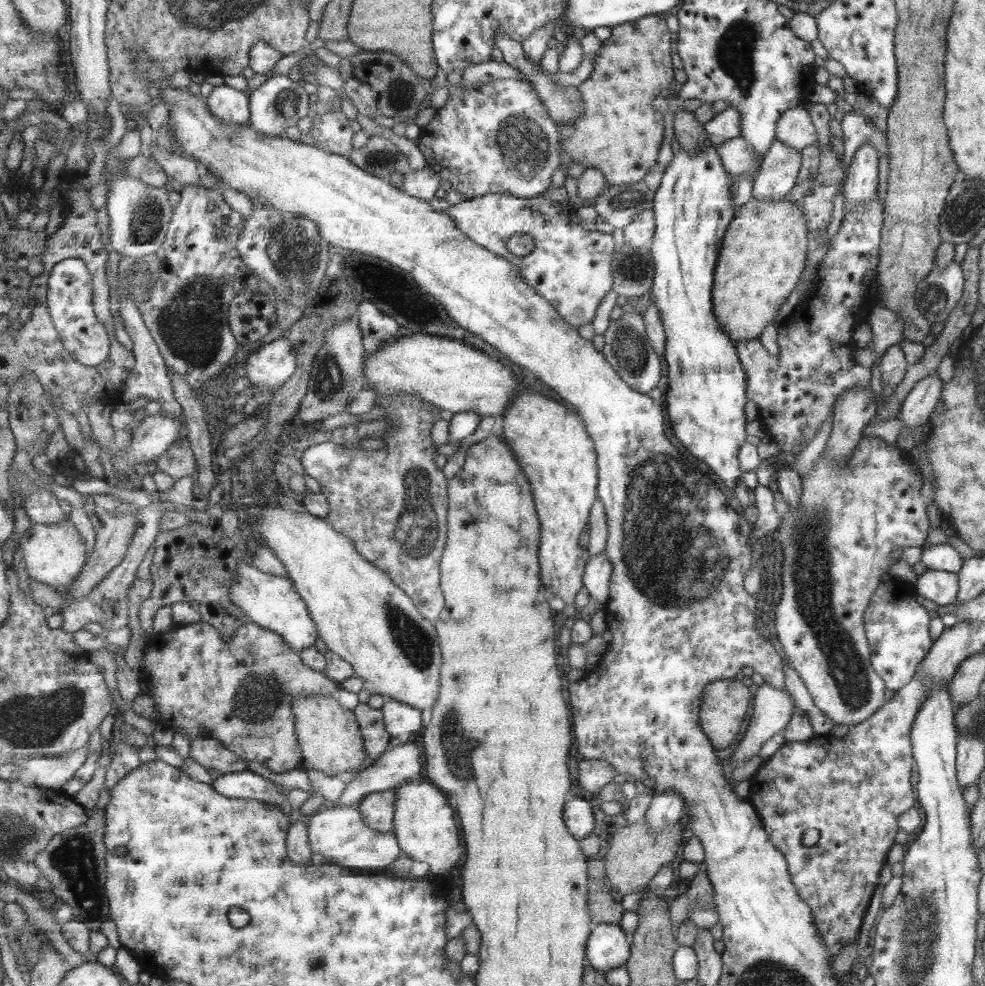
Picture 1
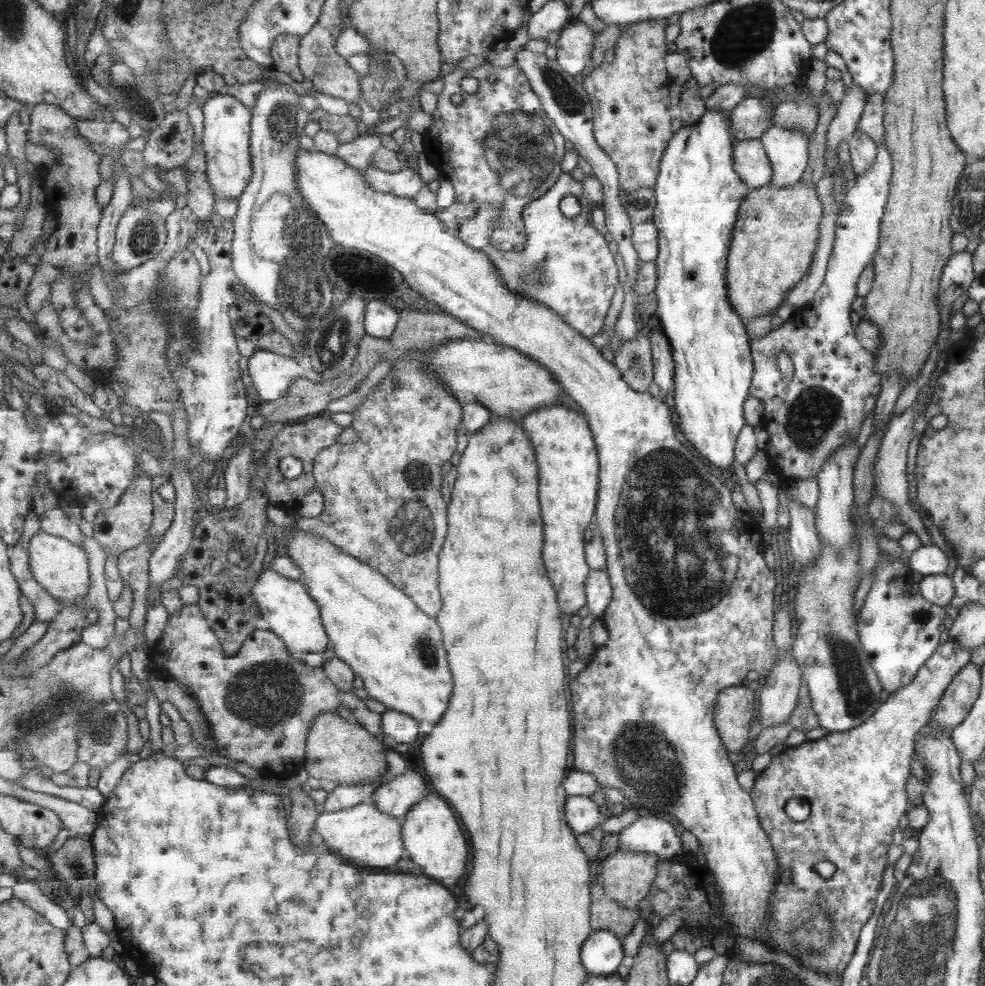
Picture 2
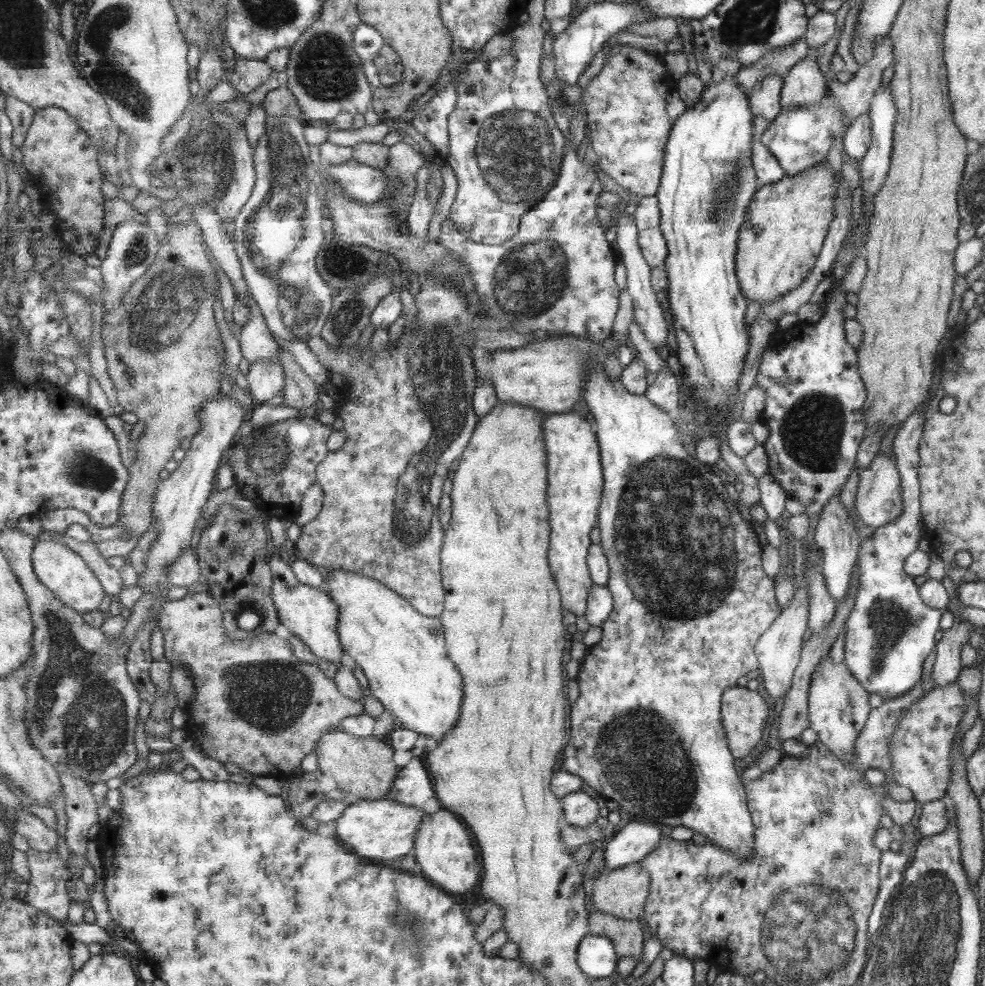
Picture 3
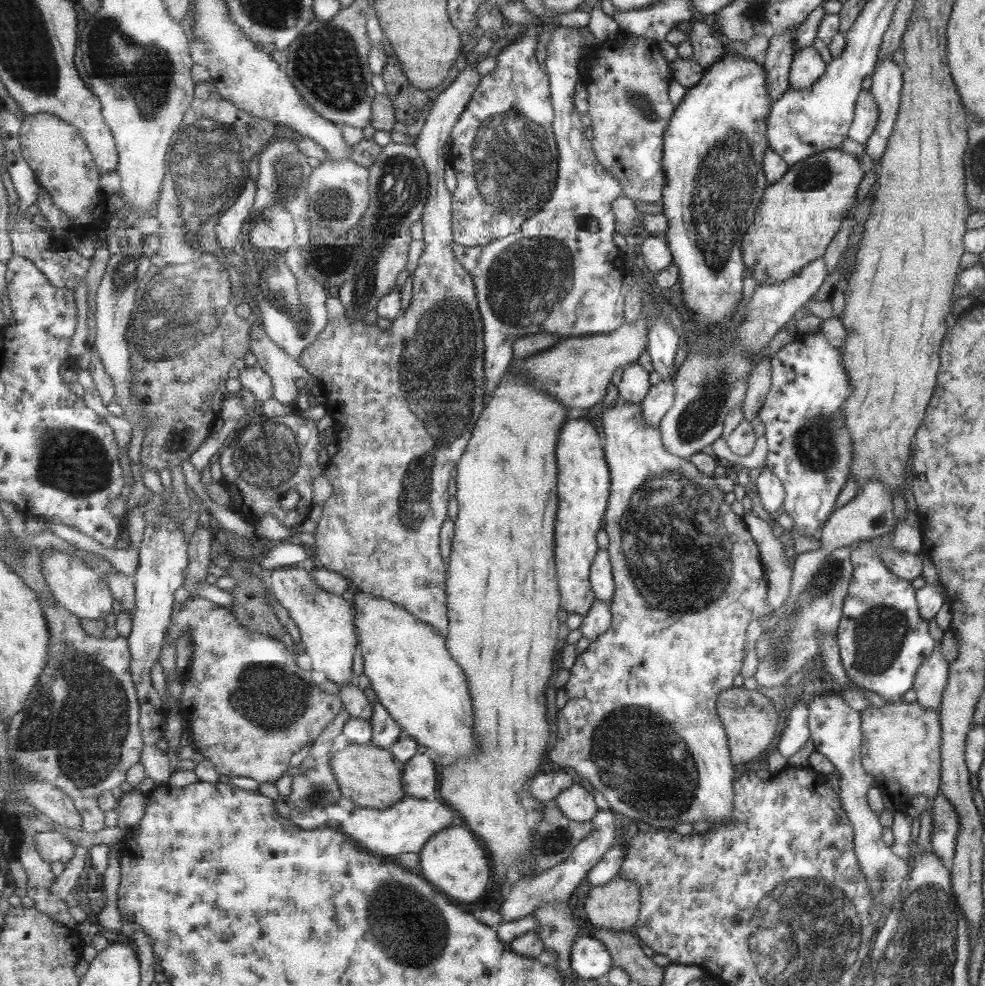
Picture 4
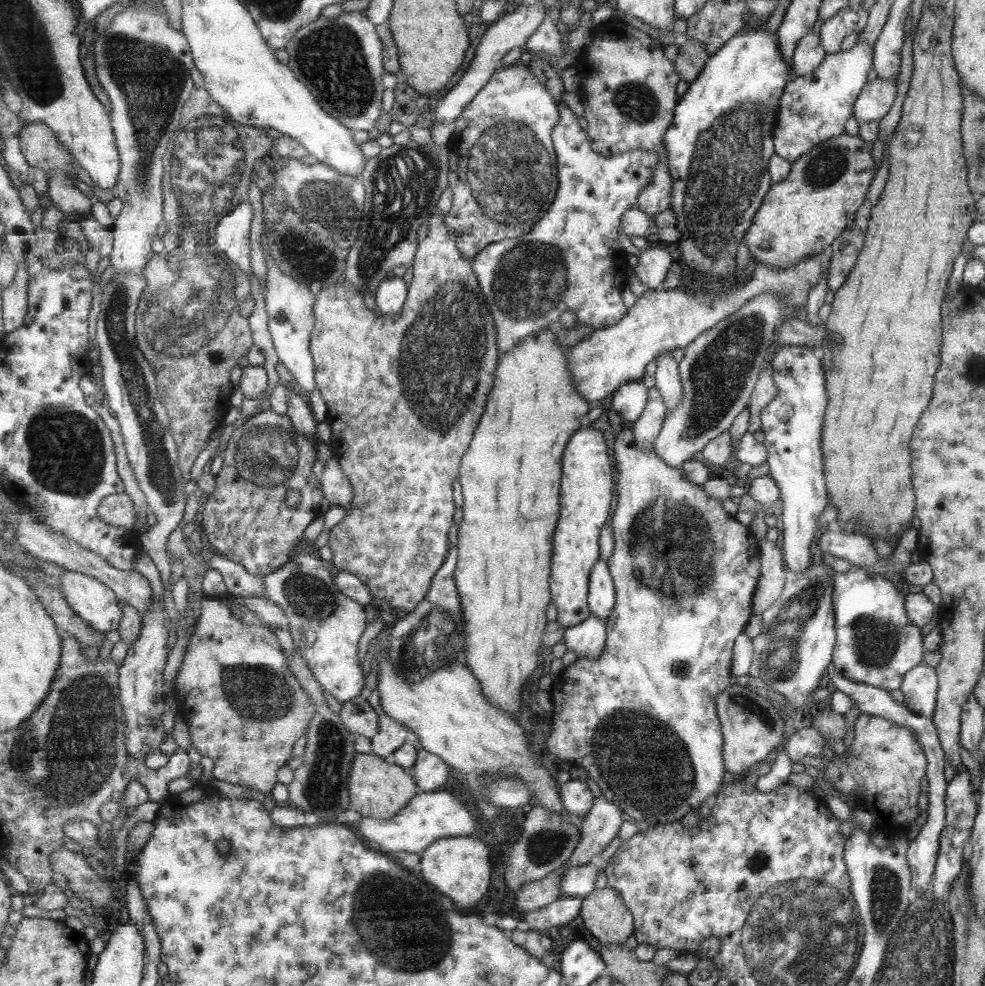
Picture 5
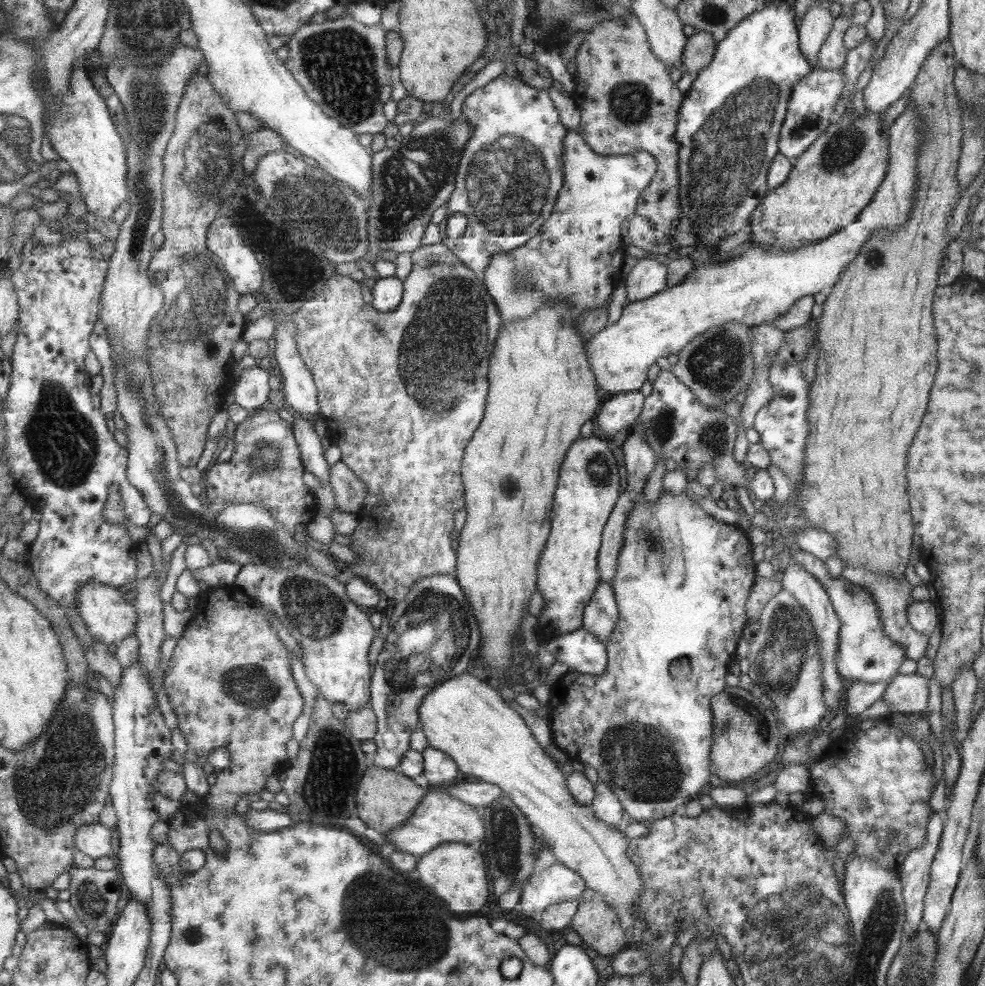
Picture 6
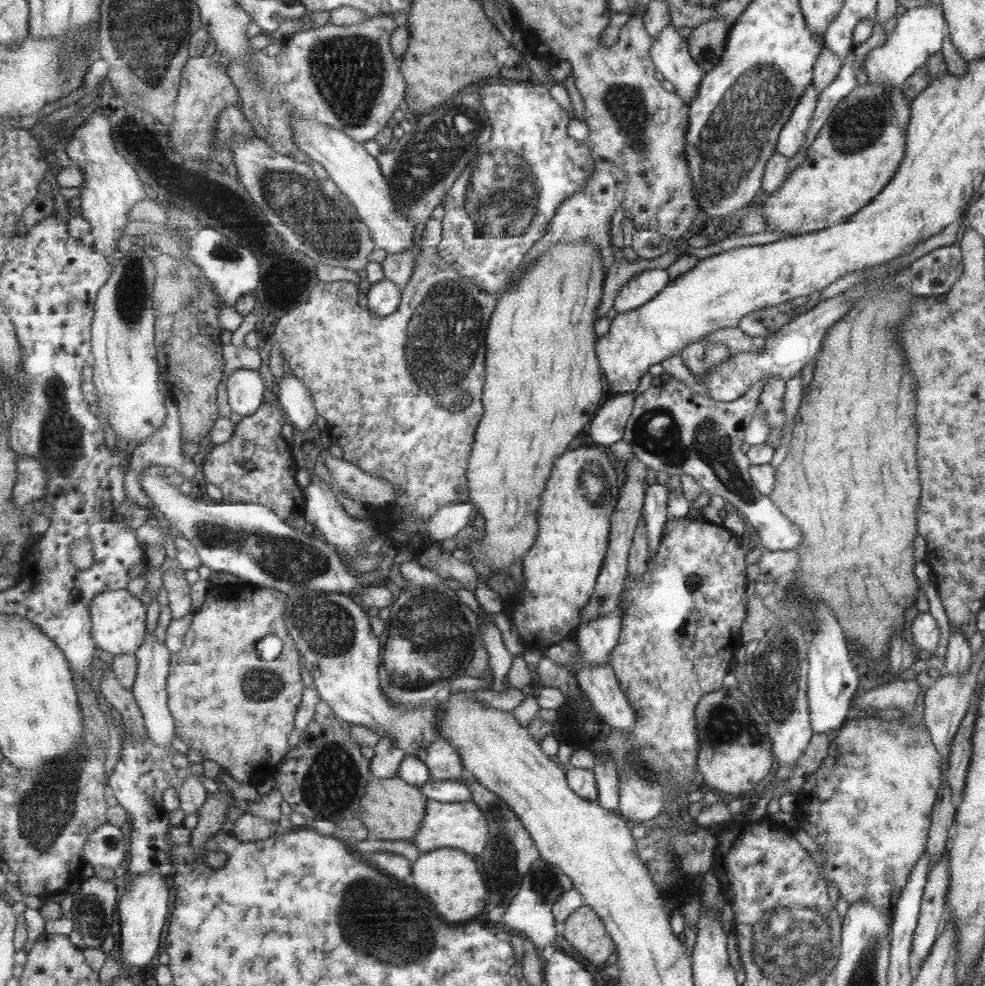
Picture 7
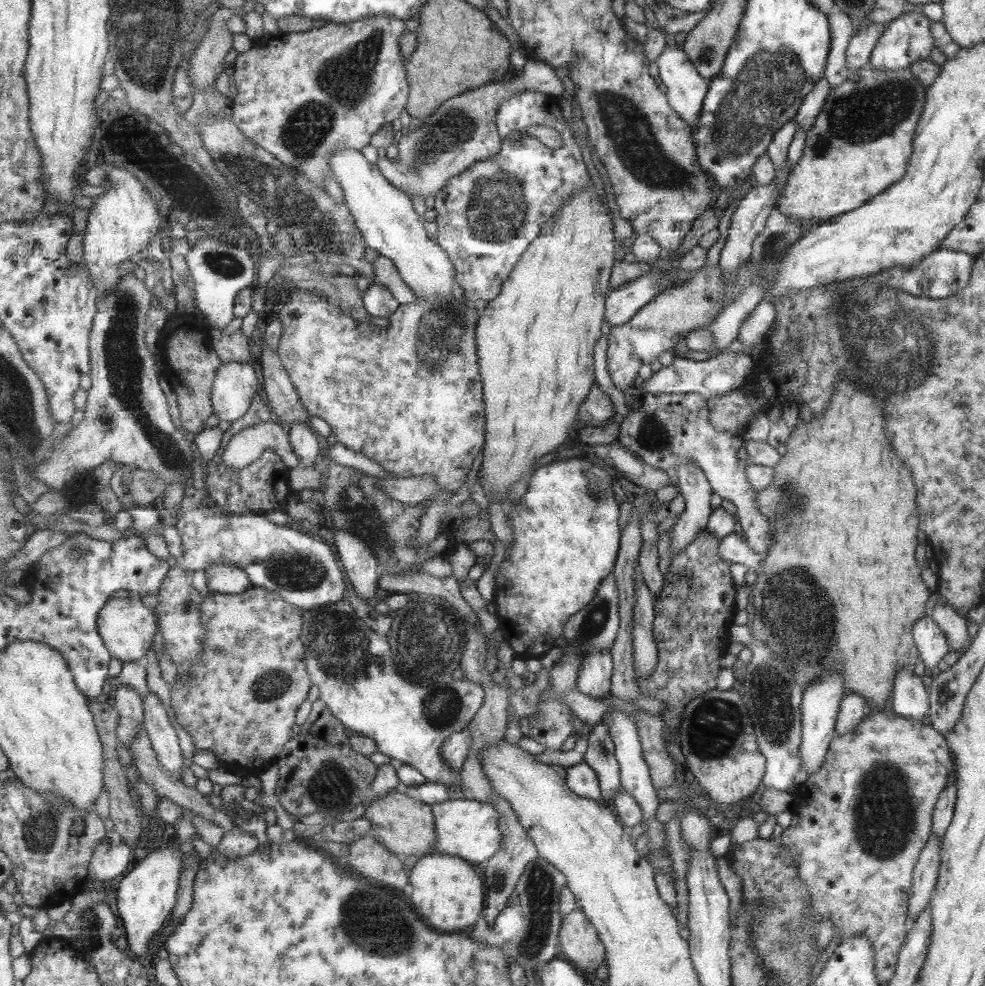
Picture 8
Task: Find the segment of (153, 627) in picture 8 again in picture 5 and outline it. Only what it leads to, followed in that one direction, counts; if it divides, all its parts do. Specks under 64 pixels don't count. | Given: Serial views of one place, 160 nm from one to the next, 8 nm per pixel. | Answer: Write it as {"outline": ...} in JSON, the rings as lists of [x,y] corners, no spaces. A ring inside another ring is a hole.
{"outline":[[[77,571],[63,573],[59,581],[71,608],[95,630],[103,634],[118,630],[124,612],[116,591],[104,582]]]}

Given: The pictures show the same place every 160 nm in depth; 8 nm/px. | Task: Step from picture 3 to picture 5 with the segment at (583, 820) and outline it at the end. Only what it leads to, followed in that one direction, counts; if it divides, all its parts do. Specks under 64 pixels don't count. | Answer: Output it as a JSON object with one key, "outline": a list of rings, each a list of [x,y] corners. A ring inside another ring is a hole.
{"outline":[[[571,779],[569,782],[560,783],[559,787],[561,801],[563,801],[565,809],[573,816],[585,819],[597,799],[587,781]]]}

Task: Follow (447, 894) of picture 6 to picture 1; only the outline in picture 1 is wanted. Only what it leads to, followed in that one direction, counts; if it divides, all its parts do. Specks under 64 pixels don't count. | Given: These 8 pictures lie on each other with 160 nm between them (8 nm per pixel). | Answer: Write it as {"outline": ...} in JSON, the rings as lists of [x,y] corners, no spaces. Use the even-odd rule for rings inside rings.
{"outline":[[[425,779],[417,780],[416,782],[401,783],[394,789],[397,791],[399,802],[396,806],[395,829],[393,831],[398,837],[400,847],[413,860],[429,864],[431,874],[447,876],[447,872],[461,860],[463,852],[467,851],[461,848],[461,830],[459,830],[459,824],[457,824],[459,817],[452,800],[448,798],[448,795],[440,787],[435,786]]]}

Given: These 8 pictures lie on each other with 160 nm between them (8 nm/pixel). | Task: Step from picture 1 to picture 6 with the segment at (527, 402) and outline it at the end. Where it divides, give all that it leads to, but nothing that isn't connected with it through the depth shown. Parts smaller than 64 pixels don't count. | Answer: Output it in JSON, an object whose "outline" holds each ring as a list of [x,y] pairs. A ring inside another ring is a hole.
{"outline":[[[601,436],[579,438],[567,453],[562,464],[560,481],[556,490],[553,507],[553,534],[549,538],[549,546],[541,558],[539,566],[539,590],[543,592],[544,605],[537,616],[537,638],[539,642],[549,642],[556,637],[572,633],[584,626],[585,609],[592,601],[602,576],[598,566],[604,528],[621,496],[621,470],[615,454],[609,444],[601,440]]]}

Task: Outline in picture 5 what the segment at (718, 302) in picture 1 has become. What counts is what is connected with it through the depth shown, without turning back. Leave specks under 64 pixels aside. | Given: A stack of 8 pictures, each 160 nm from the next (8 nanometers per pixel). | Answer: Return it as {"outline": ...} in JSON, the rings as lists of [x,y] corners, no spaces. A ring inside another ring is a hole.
{"outline":[[[844,132],[820,142],[790,163],[788,175],[765,194],[745,234],[745,246],[753,262],[775,271],[789,269],[829,248],[852,225],[871,180],[881,175],[873,166],[870,150],[871,144]],[[761,242],[767,242],[767,246],[761,248]]]}

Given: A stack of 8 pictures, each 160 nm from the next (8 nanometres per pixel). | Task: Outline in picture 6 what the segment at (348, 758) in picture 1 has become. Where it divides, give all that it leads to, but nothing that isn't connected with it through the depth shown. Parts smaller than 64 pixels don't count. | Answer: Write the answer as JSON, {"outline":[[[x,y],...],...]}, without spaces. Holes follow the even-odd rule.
{"outline":[[[370,767],[361,779],[357,791],[357,809],[359,818],[367,827],[373,828],[385,836],[393,829],[400,829],[404,822],[416,813],[417,806],[424,801],[425,790],[404,775],[398,769]]]}

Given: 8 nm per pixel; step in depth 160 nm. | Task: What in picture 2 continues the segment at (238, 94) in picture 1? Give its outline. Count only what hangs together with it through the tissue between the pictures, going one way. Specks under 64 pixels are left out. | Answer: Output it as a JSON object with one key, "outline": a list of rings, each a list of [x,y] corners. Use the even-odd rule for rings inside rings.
{"outline":[[[218,94],[203,104],[204,130],[203,149],[206,158],[206,173],[215,196],[219,199],[238,201],[249,186],[254,173],[252,152],[252,109],[231,94]]]}

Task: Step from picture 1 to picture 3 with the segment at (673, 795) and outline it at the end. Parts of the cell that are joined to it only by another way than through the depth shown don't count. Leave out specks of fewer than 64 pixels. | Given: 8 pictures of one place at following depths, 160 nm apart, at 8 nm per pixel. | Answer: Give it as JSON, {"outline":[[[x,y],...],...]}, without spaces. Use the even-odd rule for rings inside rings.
{"outline":[[[627,820],[620,825],[616,835],[605,845],[606,870],[642,862],[651,851],[661,846],[669,830],[643,820]]]}

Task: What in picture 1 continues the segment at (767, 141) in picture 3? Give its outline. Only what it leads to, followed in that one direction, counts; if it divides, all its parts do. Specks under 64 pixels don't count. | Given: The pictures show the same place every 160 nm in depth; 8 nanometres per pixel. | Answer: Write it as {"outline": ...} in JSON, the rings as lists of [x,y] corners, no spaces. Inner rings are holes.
{"outline":[[[774,140],[754,174],[752,200],[779,201],[787,197],[795,184],[799,166],[799,151]]]}

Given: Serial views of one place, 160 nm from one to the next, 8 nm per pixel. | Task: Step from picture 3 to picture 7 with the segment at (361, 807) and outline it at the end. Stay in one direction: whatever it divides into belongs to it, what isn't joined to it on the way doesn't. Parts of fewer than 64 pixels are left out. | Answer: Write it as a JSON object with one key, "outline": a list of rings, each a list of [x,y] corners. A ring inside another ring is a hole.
{"outline":[[[429,799],[427,816],[417,831],[413,843],[420,855],[447,847],[480,856],[488,848],[489,833],[488,816],[473,800],[465,803],[451,803]]]}

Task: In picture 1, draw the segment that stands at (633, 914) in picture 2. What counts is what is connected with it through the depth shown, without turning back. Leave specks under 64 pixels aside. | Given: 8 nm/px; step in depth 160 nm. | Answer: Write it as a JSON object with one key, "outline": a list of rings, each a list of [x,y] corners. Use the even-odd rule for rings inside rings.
{"outline":[[[594,854],[588,859],[588,865],[588,905],[591,922],[594,926],[599,923],[620,924],[625,910],[608,878],[605,857]]]}

